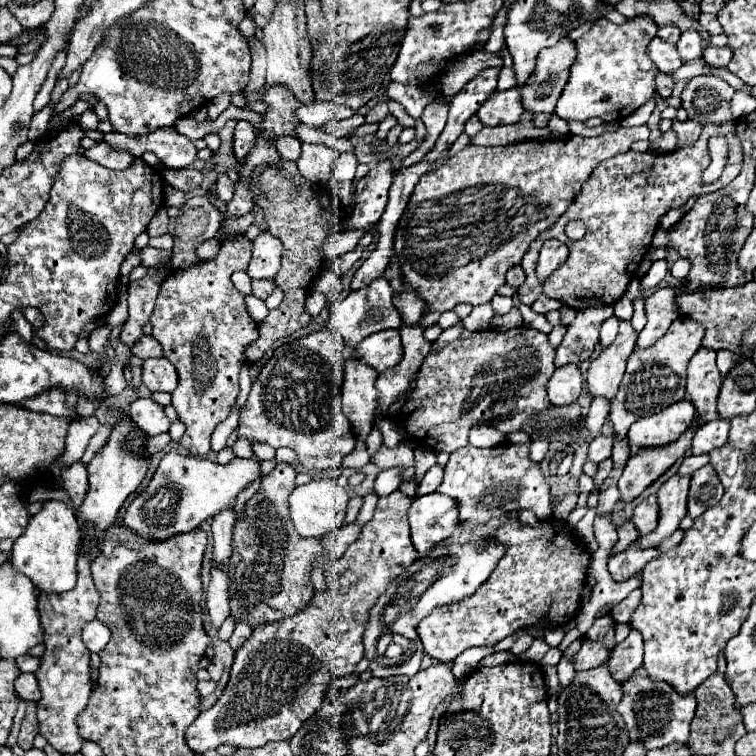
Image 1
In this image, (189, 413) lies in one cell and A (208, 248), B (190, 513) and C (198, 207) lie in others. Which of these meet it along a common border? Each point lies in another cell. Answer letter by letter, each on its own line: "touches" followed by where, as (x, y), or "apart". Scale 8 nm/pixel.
A: touches (214, 255)
B: touches (196, 455)
C: touches (186, 267)

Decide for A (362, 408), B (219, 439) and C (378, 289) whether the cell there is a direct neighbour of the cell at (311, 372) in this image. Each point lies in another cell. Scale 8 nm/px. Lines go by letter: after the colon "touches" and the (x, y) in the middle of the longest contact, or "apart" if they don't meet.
A: touches (342, 403)
B: touches (238, 421)
C: touches (338, 336)

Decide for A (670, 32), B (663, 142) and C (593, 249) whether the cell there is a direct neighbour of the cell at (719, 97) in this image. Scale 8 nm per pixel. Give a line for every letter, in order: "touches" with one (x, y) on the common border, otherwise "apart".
A: apart
B: apart
C: touches (718, 124)

